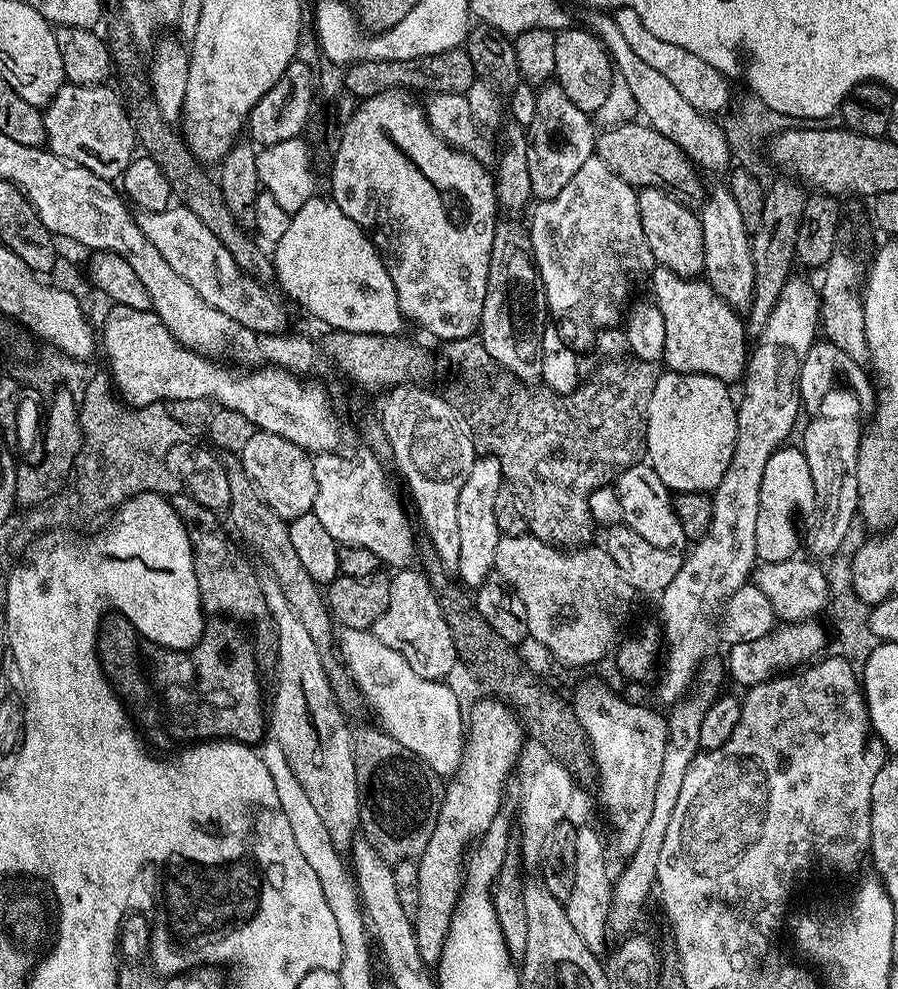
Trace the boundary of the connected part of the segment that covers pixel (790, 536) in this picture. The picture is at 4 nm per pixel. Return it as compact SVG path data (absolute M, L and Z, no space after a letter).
M781 446L766 462L766 474L762 478L762 490L758 502L758 534L756 554L763 563L773 564L791 560L797 555L796 547L802 540L796 537L796 511L807 509L814 501L814 484L810 478L810 466L799 447Z

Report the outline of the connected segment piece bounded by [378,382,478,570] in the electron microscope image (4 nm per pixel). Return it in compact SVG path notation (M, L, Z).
M405 382L389 387L383 393L378 415L390 438L391 459L404 475L420 524L424 527L427 543L442 558L445 569L458 566L460 540L458 535L458 494L462 494L462 482L470 474L470 466L478 458L476 443L468 432L465 417L443 395L416 388L415 383Z

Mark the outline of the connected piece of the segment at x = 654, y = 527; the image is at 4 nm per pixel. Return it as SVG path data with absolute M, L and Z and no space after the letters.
M648 462L629 464L614 480L616 499L620 502L620 518L634 534L642 534L650 546L680 550L686 544L682 524L672 505L673 493Z

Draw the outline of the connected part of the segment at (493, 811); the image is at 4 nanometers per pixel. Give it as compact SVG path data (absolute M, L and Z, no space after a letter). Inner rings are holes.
M487 698L476 704L474 708L474 714L467 717L466 720L466 739L464 742L464 757L460 763L460 770L456 773L455 777L447 781L444 790L444 805L442 810L438 814L438 822L434 826L434 834L430 834L430 842L426 846L426 850L422 850L420 859L415 865L416 868L416 912L414 908L414 919L412 922L414 934L417 938L418 951L426 964L429 966L439 965L441 956L444 950L444 943L448 938L448 931L451 928L452 915L456 910L456 904L460 901L460 893L464 890L464 884L466 881L466 861L464 862L464 855L468 852L468 847L475 845L479 841L480 837L484 835L486 830L490 830L490 822L494 822L494 818L501 815L502 808L500 803L504 800L504 783L508 780L508 775L511 774L512 768L517 767L517 760L520 756L520 751L523 750L524 742L526 739L526 728L524 724L520 722L515 711L509 707L505 701L497 698Z

